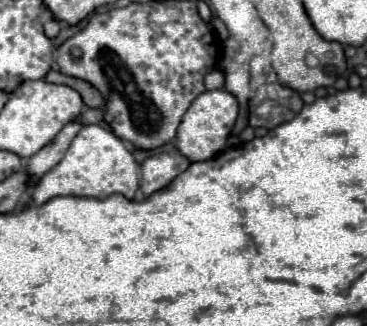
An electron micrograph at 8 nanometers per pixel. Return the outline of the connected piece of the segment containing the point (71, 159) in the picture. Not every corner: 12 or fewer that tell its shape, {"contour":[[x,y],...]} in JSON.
{"contour":[[84,125],[32,201],[134,199],[140,165],[124,141]]}

